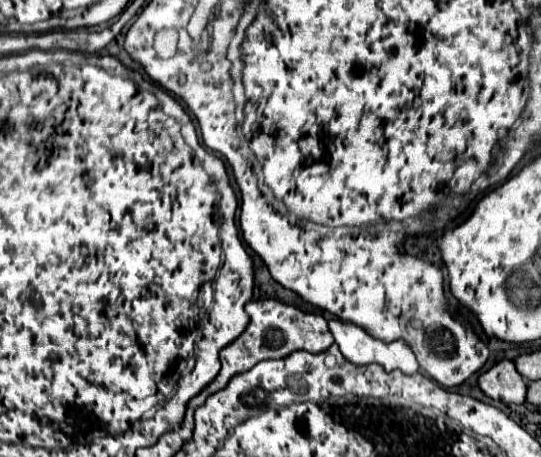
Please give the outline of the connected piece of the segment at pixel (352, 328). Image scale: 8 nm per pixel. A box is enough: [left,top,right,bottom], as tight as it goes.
[329,319,419,375]

